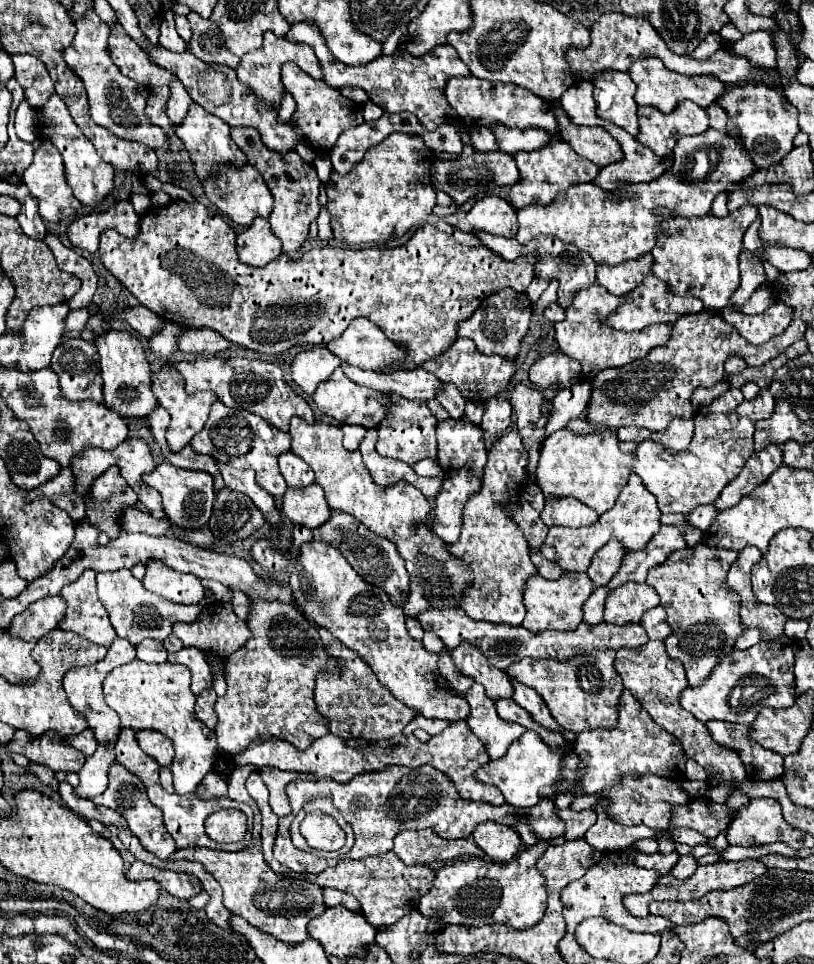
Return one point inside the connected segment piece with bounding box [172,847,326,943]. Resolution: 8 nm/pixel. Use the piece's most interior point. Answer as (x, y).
(282, 909)

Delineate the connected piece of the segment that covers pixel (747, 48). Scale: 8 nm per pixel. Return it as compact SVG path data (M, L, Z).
M756 31L744 35L742 41L734 45L724 45L724 49L730 51L734 57L746 57L750 65L758 65L766 69L776 67L776 49L772 47L770 31Z

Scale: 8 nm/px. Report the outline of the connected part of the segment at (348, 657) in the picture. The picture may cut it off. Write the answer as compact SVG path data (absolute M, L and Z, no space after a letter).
M320 627L318 633L328 657L340 661L338 669L318 673L314 689L316 711L328 721L330 733L344 739L366 739L366 741L382 741L394 737L396 733L402 733L402 729L418 715L418 711L398 701L386 687L382 687L380 681L376 681L372 669L346 645L336 641L336 637L332 637L324 627Z

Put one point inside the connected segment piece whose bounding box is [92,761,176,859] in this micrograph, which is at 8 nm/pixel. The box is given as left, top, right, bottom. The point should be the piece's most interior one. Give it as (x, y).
(125, 793)

